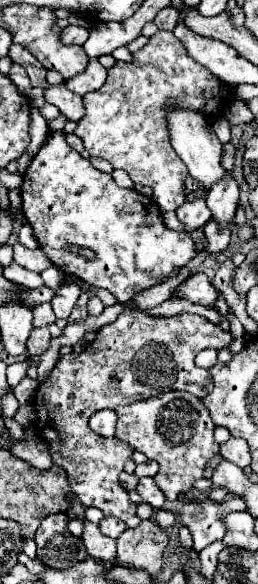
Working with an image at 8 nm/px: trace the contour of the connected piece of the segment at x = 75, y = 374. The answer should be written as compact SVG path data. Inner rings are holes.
M123 310L115 322L97 330L95 340L81 352L63 356L57 366L51 370L49 378L37 386L33 396L33 408L37 412L35 430L47 442L49 454L55 466L61 466L67 472L67 480L71 490L75 490L79 502L85 506L95 506L105 516L115 516L127 524L127 528L139 526L137 508L129 502L127 490L119 482L119 474L123 472L125 462L133 456L133 448L117 437L104 438L93 432L87 424L89 416L103 408L115 408L123 404L131 404L135 400L159 396L169 390L185 390L197 398L205 398L213 390L213 380L209 370L195 366L195 356L207 348L225 348L231 340L231 332L223 332L219 326L207 322L197 314L179 314L171 318L153 318L141 310Z

